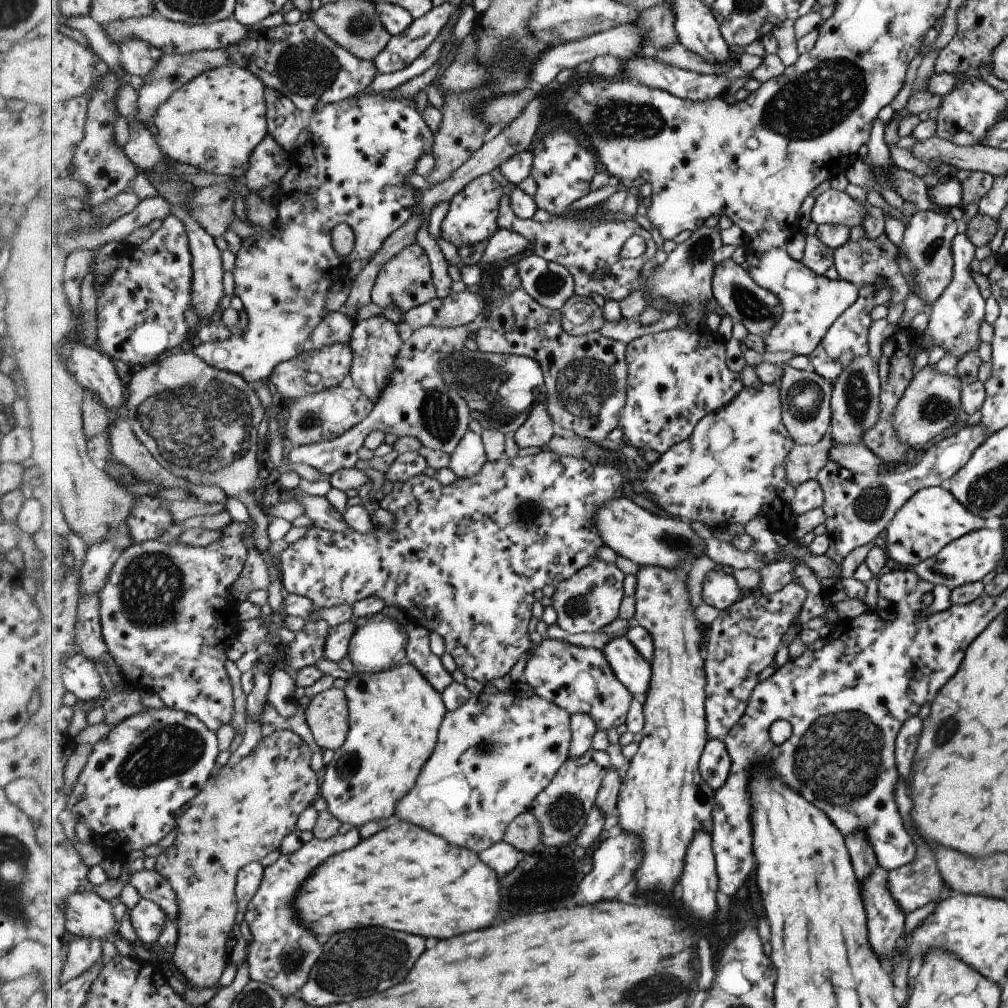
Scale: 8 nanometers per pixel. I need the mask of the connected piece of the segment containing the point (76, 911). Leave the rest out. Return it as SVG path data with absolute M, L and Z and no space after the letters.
M95 890L77 892L65 902L65 928L71 937L112 940L119 932L119 920L113 914L113 903Z

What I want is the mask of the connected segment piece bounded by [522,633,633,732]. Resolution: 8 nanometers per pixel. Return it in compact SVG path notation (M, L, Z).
M555 633L545 636L539 646L529 651L522 678L537 695L555 702L569 714L591 716L603 732L625 724L633 700L632 692L613 672L602 650L570 644L562 634L560 637Z

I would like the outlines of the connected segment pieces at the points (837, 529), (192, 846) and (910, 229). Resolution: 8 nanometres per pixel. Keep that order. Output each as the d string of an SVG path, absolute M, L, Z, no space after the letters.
M979 423L975 426L966 424L955 434L939 442L933 442L923 451L919 462L909 466L909 469L901 468L897 472L889 471L884 474L864 475L849 472L832 460L825 461L823 468L814 478L824 491L824 504L821 504L821 510L825 515L824 525L829 540L829 546L824 555L831 562L840 564L851 550L871 540L880 541L883 530L895 512L911 498L914 492L940 485L944 480L951 478L969 460L973 450L983 444L987 438L989 434L979 426Z
M280 729L275 731L268 737L264 737L263 740L260 740L260 743L257 745L257 748L253 752L249 753L249 756L245 756L241 762L237 763L237 766L231 766L225 764L225 766L215 774L215 777L211 777L209 782L205 785L205 788L192 798L185 806L182 808L181 813L178 817L178 832L175 840L172 845L166 849L163 854L160 854L157 857L157 863L155 869L159 874L162 874L169 882L171 882L175 892L177 894L177 902L179 902L179 920L177 924L177 941L176 949L174 952L173 958L173 968L178 969L181 974L191 983L193 987L199 989L208 989L208 988L220 988L219 980L225 972L225 968L229 964L228 961L228 945L229 938L232 936L232 932L235 929L236 924L242 917L242 911L239 904L239 899L237 898L236 886L237 886L237 876L241 871L241 868L247 866L247 864L263 860L269 852L275 852L275 850L280 851L284 840L288 838L292 832L295 832L297 829L297 820L299 816L313 804L313 800L319 797L319 794L322 794L321 788L319 786L319 773L315 772L311 768L311 755L313 751L309 748L309 744L303 741L303 738L295 732L289 730Z
M941 206L913 213L907 226L904 226L904 235L899 248L896 248L896 256L898 257L901 252L901 256L905 256L911 264L913 282L917 286L912 292L922 302L932 303L951 282L951 240L960 228L960 223L949 216L948 209Z

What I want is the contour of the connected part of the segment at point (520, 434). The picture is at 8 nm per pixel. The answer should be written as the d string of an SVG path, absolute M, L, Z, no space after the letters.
M548 401L541 406L535 406L531 416L527 418L525 424L513 434L513 438L520 448L535 446L540 448L547 445L559 431L553 420L553 416L547 410Z

